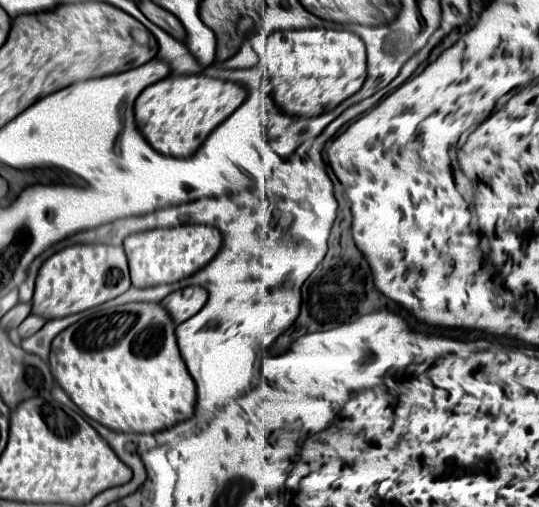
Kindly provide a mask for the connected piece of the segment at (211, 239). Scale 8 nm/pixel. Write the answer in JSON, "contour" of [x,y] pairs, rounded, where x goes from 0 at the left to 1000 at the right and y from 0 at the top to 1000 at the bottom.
{"contour":[[[334,444],[315,452],[282,452],[249,460],[230,471],[230,495],[237,507],[241,550],[249,566],[289,566],[304,558],[327,558],[371,535],[386,523],[412,483],[412,464],[390,444]]]}

